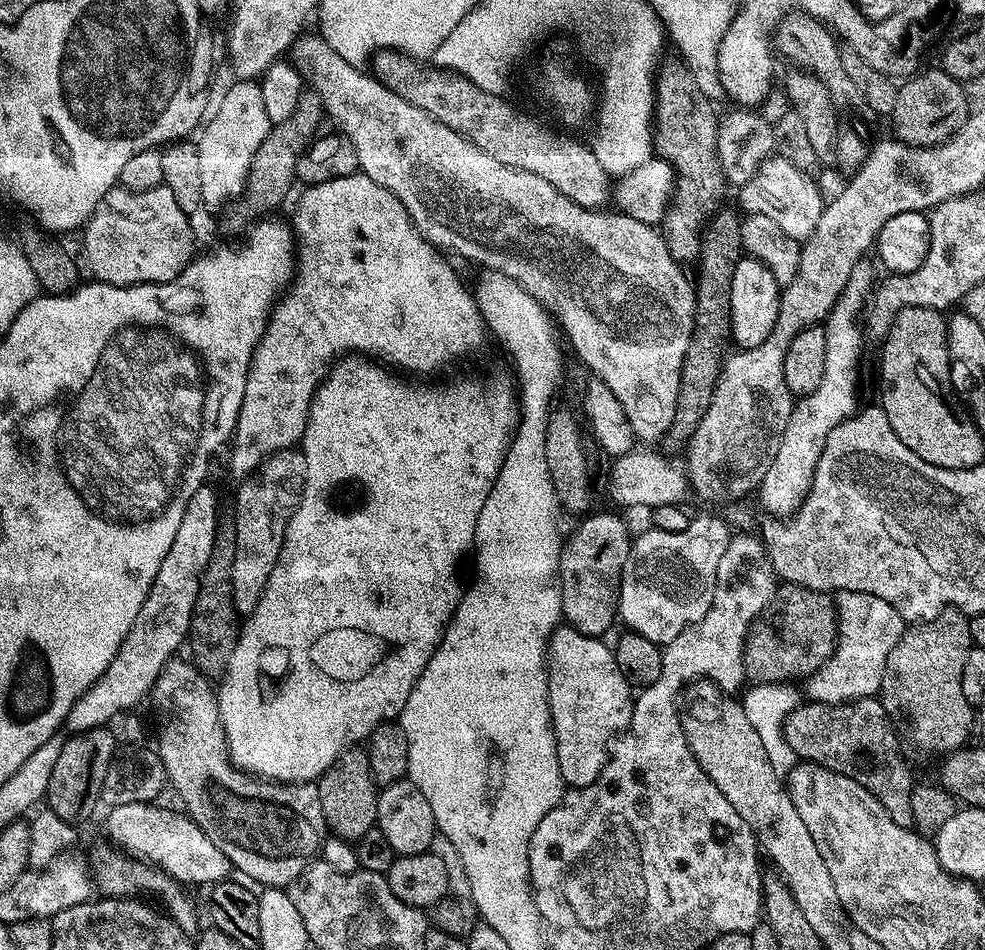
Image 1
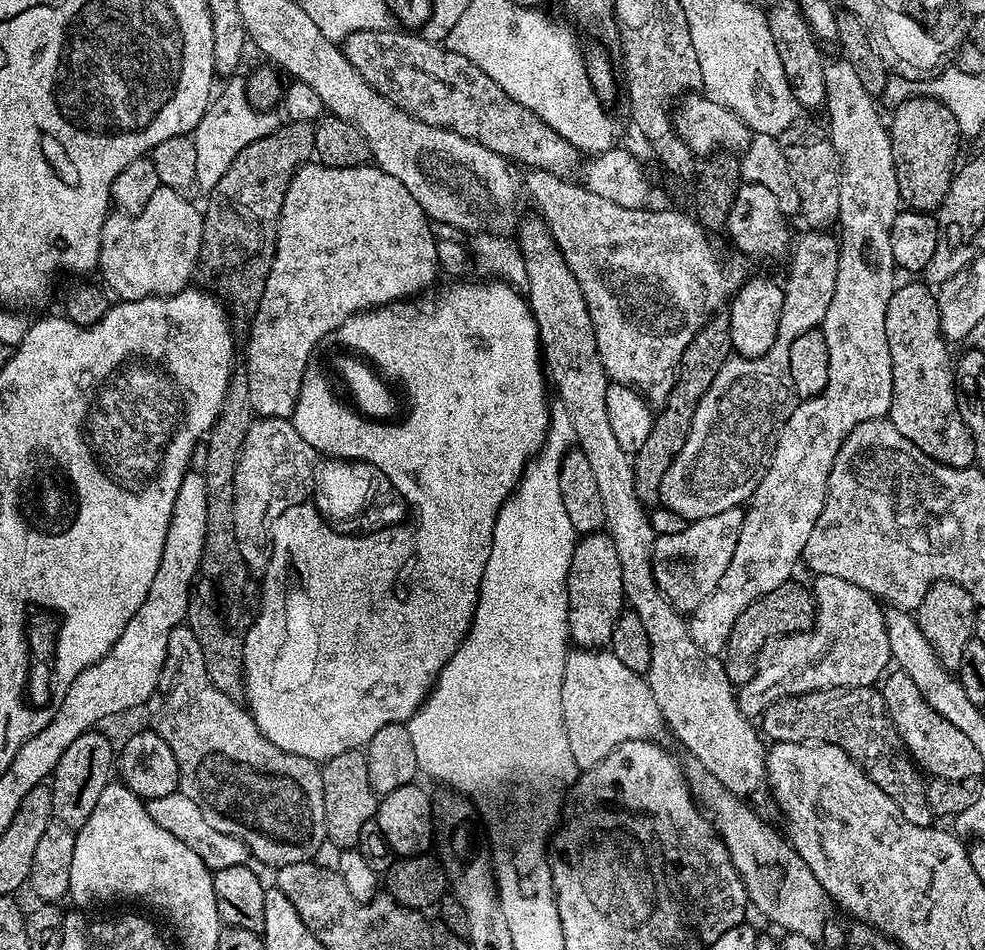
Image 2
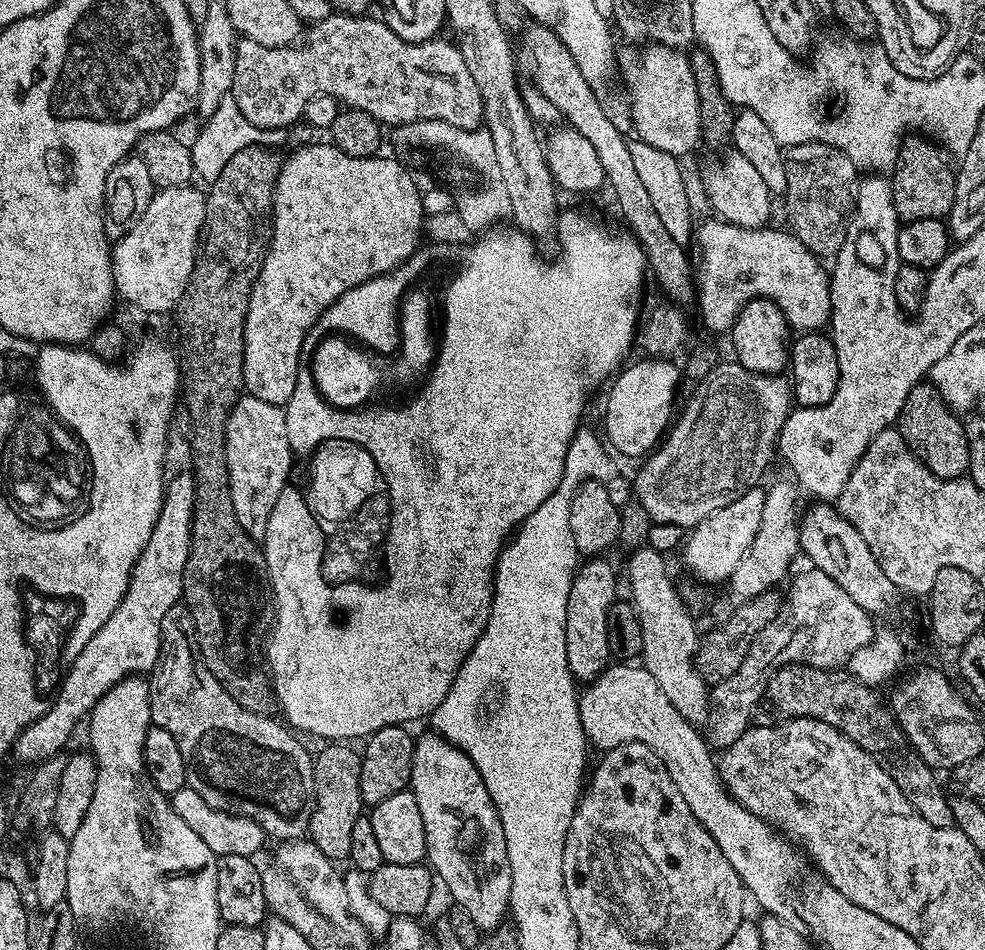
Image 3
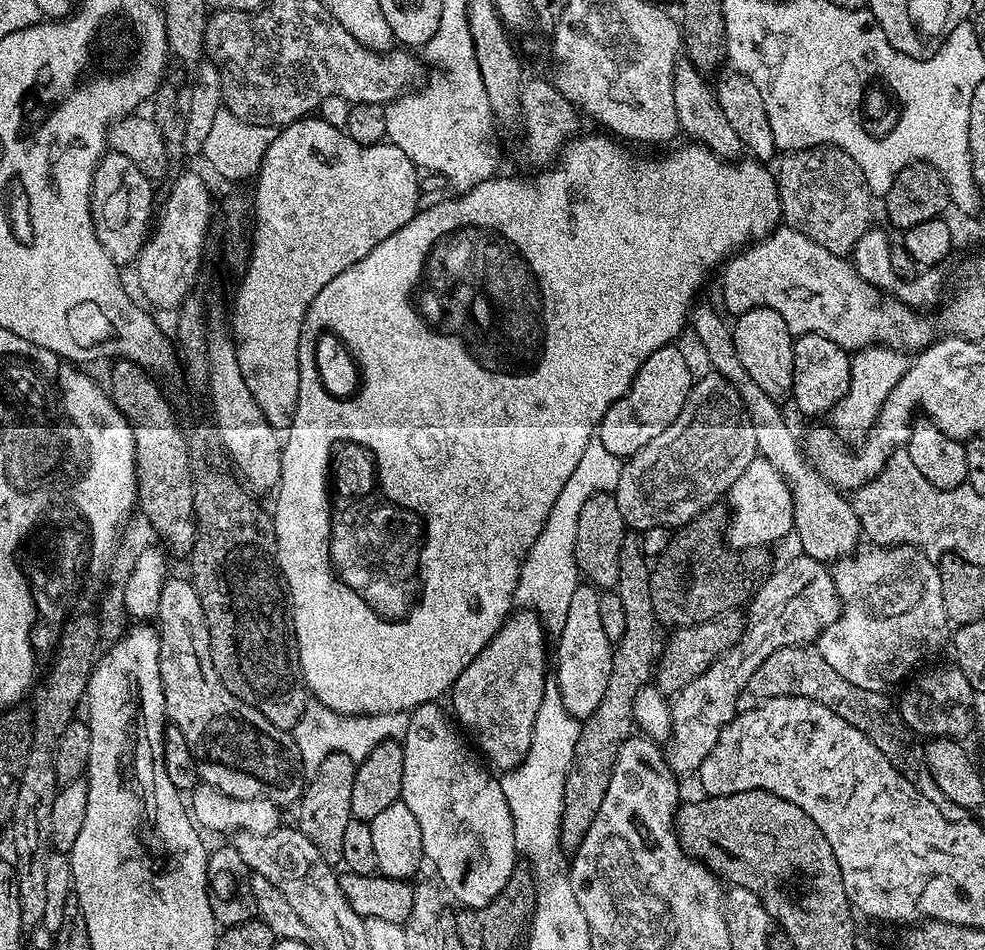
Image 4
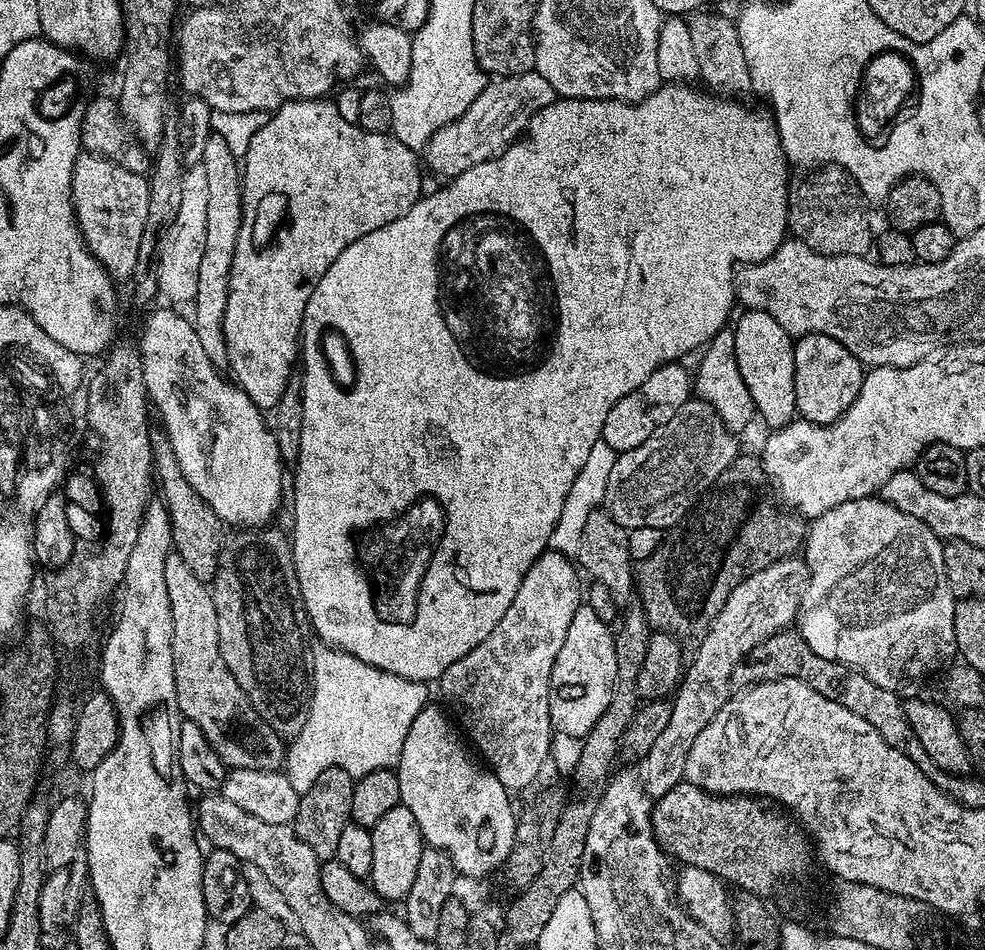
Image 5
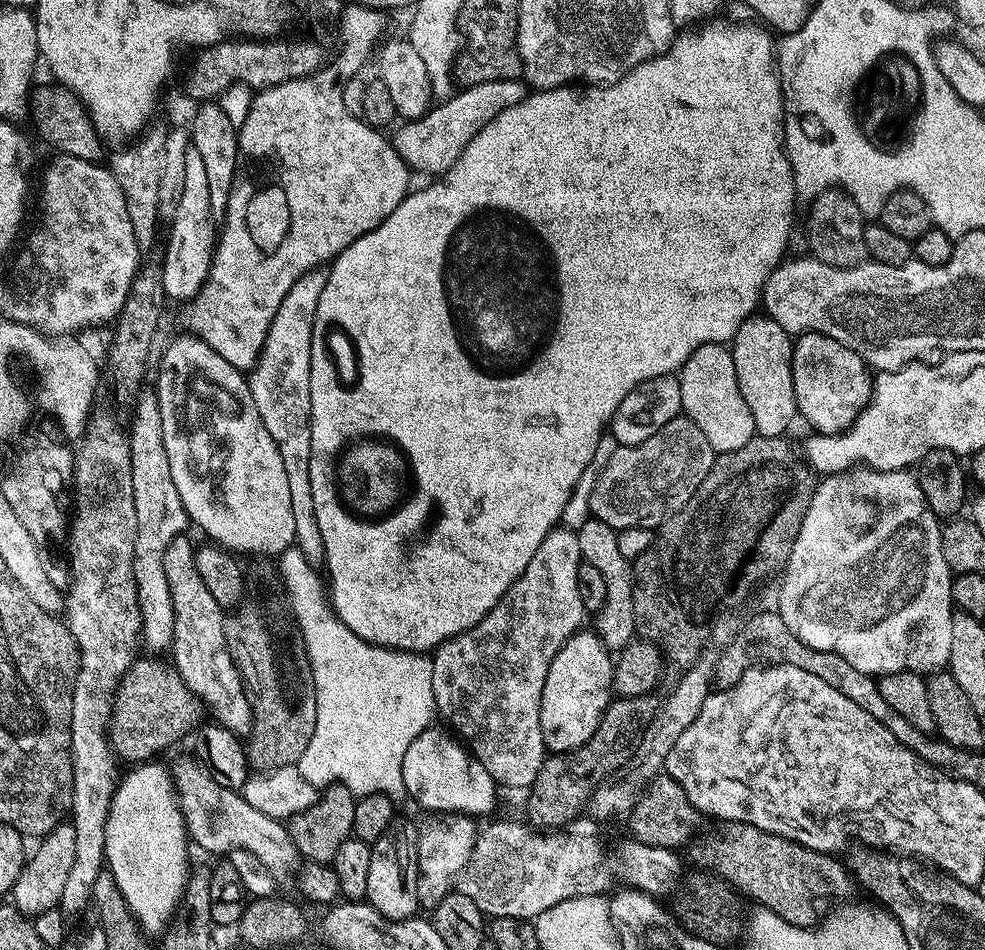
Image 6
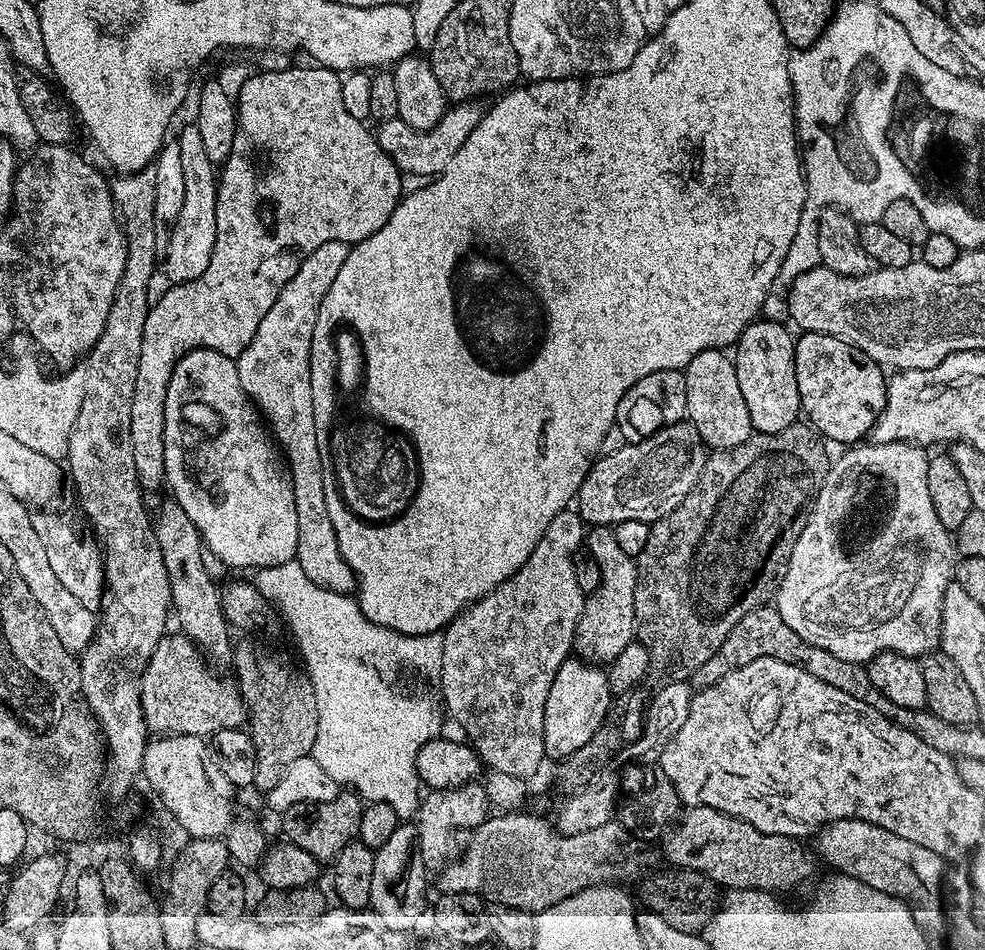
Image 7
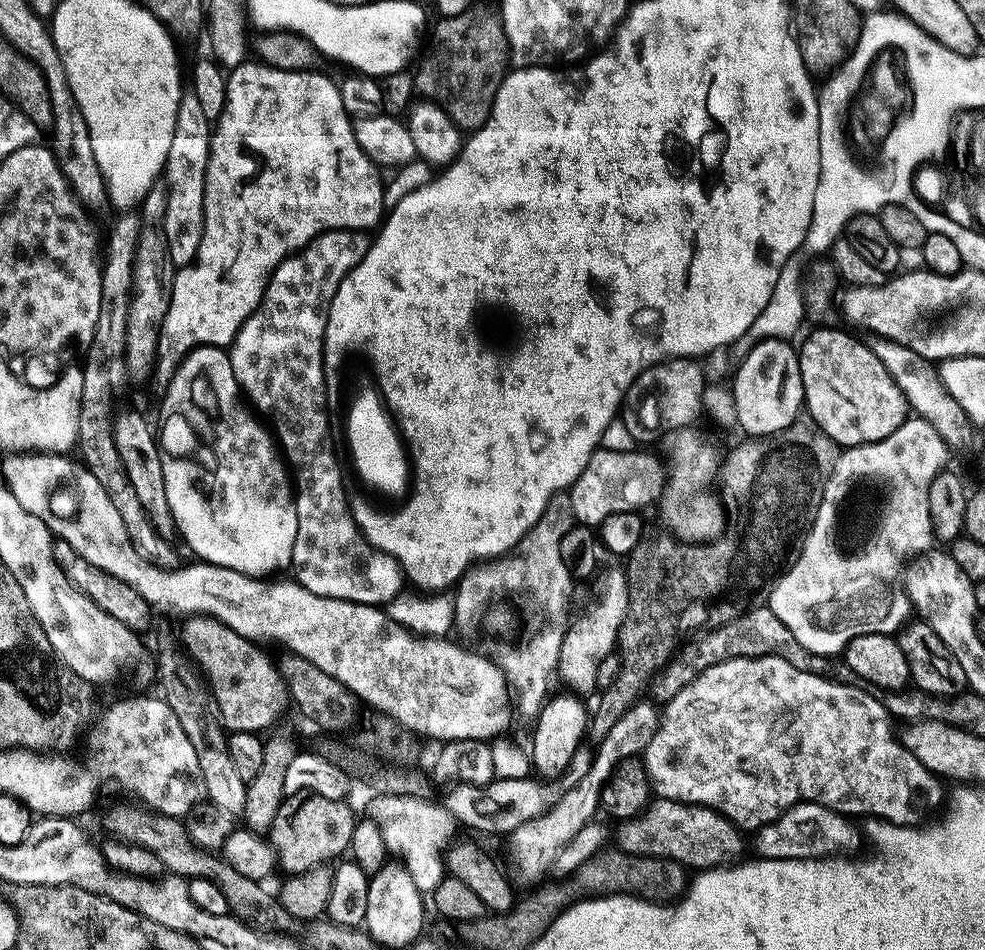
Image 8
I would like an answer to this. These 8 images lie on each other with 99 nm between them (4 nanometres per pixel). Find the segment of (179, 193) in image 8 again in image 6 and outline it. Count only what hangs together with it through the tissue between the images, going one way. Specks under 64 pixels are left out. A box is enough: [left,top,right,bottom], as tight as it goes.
[162,147,218,302]

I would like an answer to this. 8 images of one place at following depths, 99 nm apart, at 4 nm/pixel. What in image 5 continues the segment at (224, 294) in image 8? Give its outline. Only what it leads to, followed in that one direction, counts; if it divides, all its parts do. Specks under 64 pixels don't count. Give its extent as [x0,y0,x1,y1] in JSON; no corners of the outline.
[224,98,422,410]

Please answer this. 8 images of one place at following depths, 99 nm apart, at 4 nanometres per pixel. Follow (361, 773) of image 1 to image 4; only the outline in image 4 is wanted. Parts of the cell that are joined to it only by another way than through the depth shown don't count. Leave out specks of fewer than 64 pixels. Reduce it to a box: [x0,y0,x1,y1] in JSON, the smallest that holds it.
[298,753,357,866]

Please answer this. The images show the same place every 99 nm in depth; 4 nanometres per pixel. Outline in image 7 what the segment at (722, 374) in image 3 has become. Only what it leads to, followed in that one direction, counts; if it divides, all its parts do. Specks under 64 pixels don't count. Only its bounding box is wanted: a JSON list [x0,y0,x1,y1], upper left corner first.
[575,422,706,526]

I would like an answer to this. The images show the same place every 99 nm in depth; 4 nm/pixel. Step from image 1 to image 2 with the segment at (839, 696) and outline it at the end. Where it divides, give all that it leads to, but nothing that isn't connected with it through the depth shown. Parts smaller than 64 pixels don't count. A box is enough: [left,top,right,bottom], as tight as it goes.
[736,576,892,717]

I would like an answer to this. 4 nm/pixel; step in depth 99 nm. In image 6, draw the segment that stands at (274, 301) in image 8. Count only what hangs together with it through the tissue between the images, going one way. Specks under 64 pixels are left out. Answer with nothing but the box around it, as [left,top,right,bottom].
[246,267,327,562]

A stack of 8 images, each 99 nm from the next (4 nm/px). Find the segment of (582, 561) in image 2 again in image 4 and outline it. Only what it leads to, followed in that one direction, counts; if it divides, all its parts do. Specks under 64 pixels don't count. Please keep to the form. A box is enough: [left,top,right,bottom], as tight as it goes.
[554,582,612,722]

